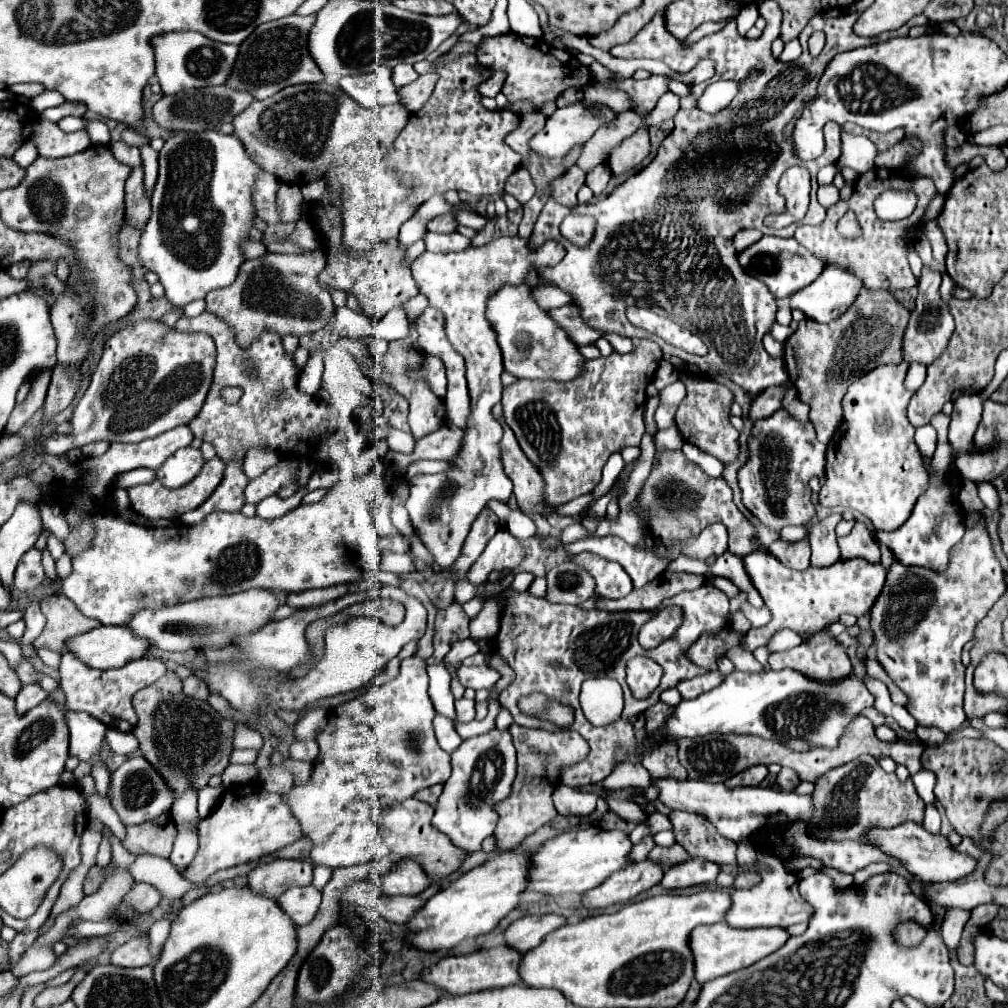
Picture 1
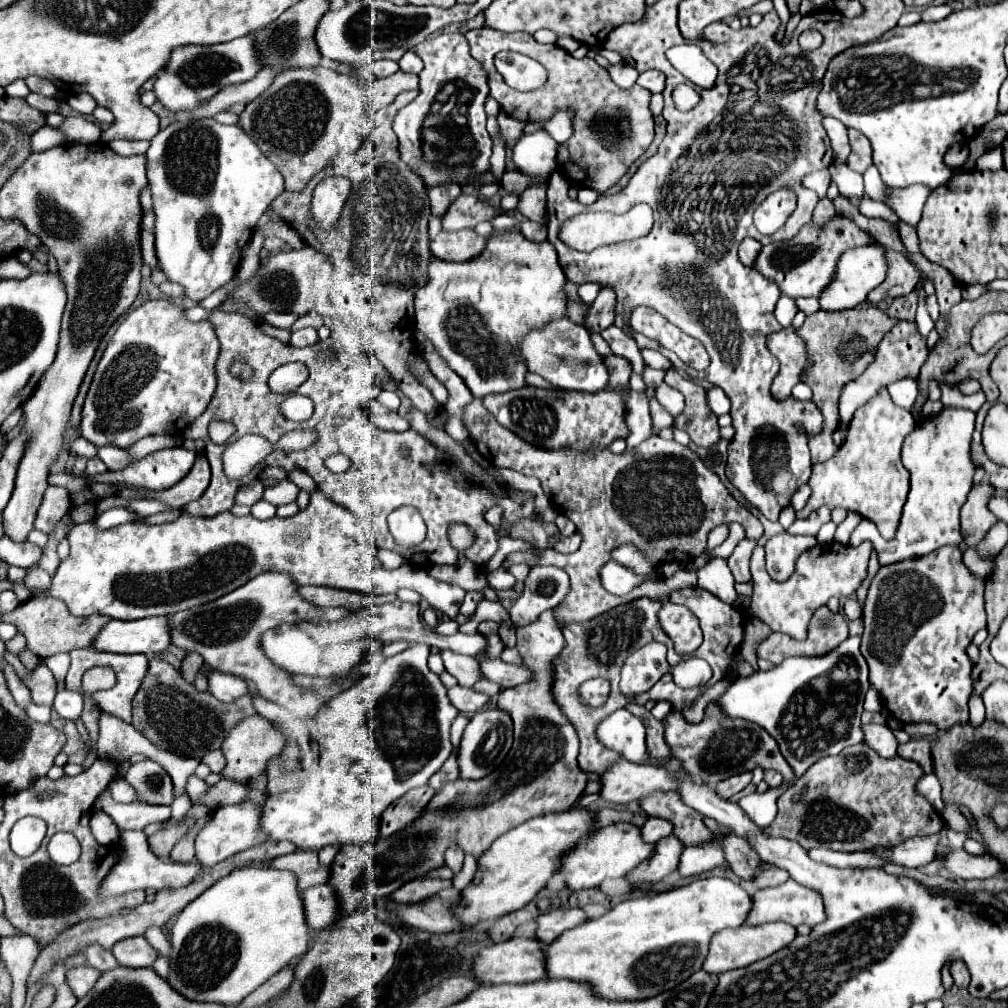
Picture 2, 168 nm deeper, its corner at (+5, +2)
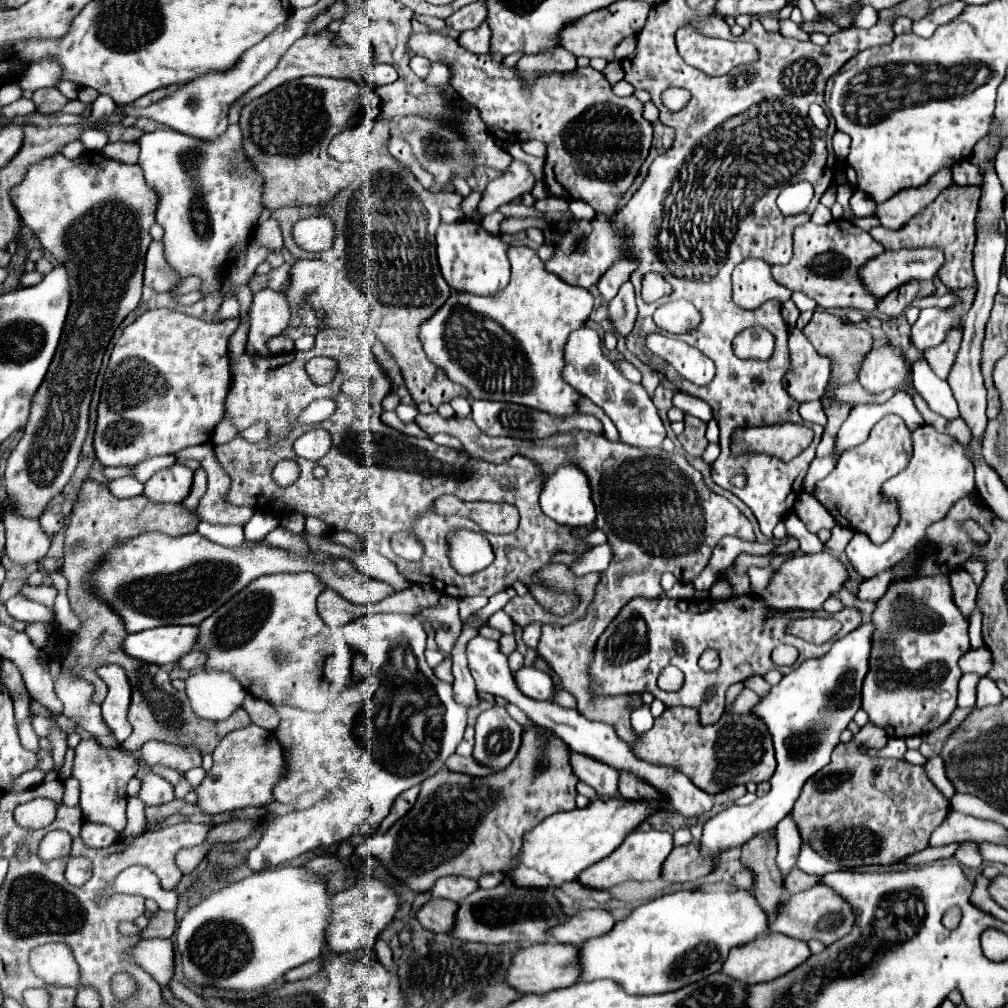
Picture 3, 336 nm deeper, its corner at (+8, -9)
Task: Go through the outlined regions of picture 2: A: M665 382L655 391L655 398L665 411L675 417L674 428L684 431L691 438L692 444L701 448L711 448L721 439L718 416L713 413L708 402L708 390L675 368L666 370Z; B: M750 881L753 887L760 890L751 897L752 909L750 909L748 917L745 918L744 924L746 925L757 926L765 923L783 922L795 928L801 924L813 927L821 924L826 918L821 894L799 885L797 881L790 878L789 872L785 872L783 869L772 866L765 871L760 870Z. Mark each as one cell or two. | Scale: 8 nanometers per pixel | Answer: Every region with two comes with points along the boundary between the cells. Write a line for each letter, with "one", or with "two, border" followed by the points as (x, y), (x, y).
A: two, border (664, 382), (676, 388), (683, 398), (683, 408), (675, 417)
B: two, border (789, 878), (775, 886), (766, 886), (760, 890)

